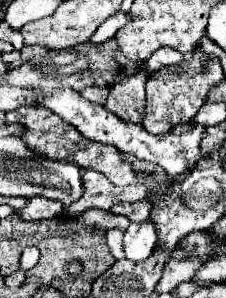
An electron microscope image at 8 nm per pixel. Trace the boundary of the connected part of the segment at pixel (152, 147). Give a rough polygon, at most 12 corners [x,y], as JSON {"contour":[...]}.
{"contour":[[71,89],[45,105],[85,139],[163,167],[195,169],[205,127],[181,123],[151,135]]}

